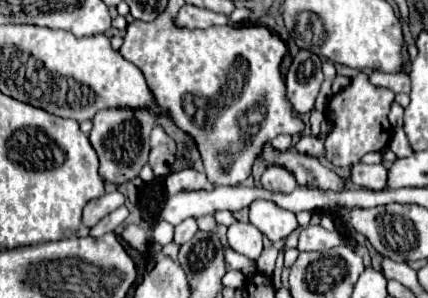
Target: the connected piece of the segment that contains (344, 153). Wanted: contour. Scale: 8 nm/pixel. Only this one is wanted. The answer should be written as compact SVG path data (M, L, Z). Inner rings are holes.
M357 73L351 79L351 85L333 95L327 105L327 119L333 123L333 129L325 139L325 159L335 167L347 167L359 163L365 153L383 151L391 137L391 123L387 115L393 97L395 93L389 89L377 89L367 83L367 73Z

